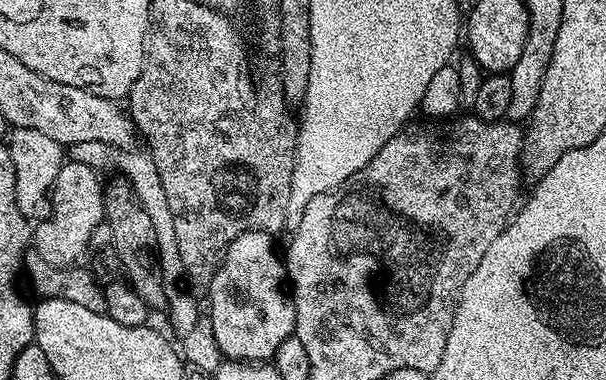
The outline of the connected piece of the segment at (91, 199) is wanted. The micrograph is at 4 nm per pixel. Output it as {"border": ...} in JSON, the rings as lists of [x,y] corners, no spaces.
{"border":[[[72,158],[61,165],[59,178],[55,178],[49,217],[31,232],[31,247],[51,266],[72,268],[84,252],[90,251],[91,234],[95,234],[95,226],[105,219],[105,190],[103,180],[97,176],[100,176],[98,169]]]}

